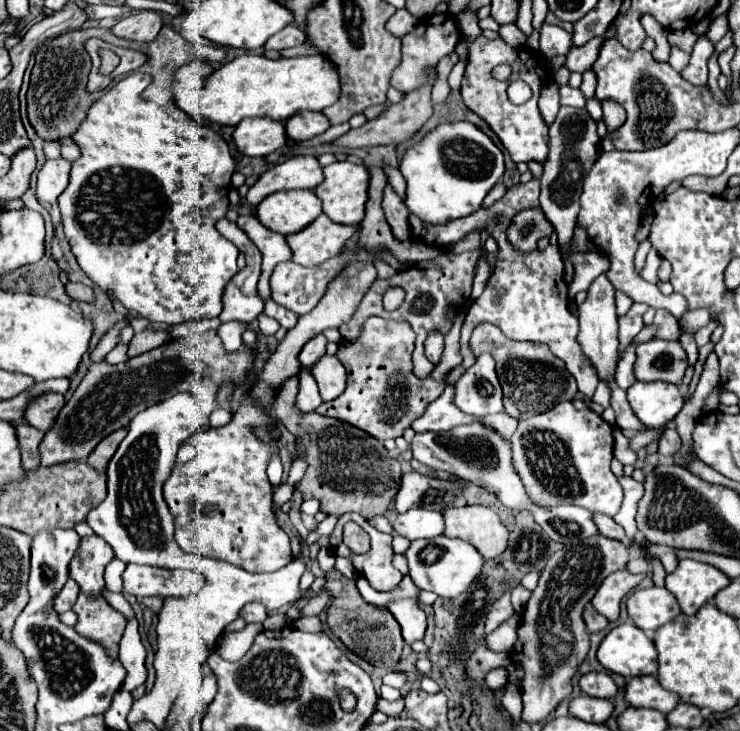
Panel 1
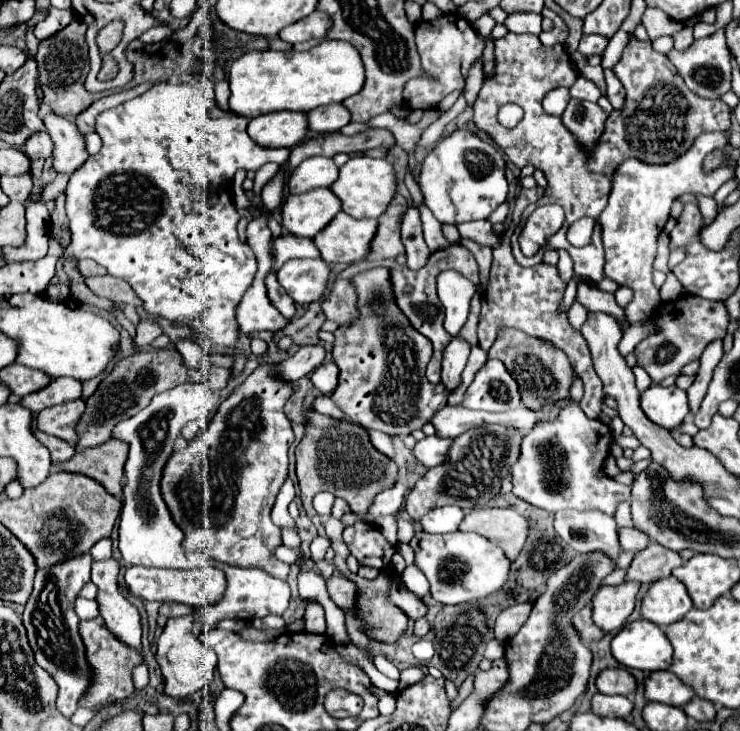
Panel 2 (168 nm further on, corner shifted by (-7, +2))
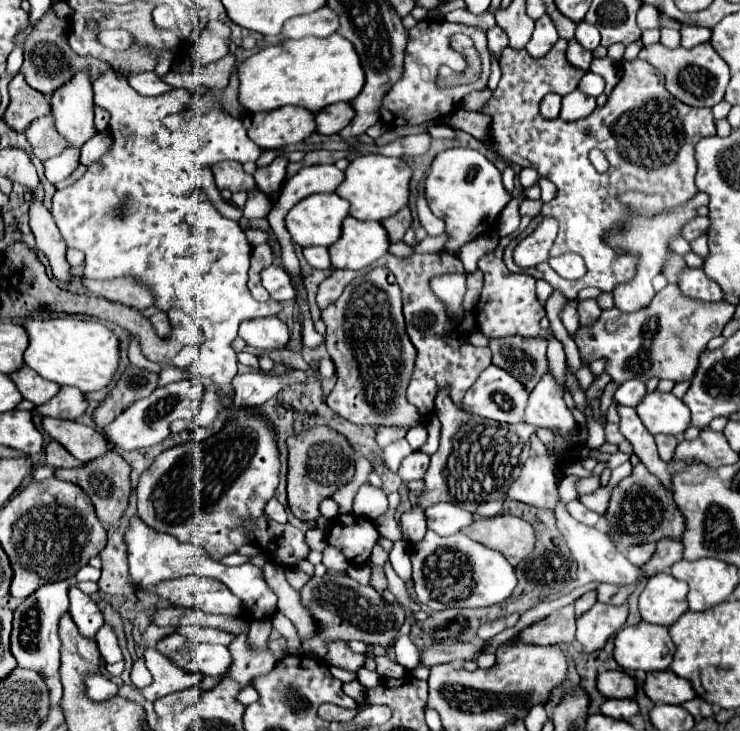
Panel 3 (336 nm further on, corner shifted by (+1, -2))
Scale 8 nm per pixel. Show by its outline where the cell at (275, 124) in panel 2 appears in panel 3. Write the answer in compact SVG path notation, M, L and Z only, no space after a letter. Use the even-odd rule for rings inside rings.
M288 105L284 109L268 111L268 113L254 113L252 123L248 127L248 135L256 145L262 149L284 149L290 145L298 145L308 139L316 131L314 113Z

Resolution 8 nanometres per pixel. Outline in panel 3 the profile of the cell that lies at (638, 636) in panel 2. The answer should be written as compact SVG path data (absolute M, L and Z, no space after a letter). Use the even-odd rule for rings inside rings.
M646 621L634 627L624 627L614 639L614 657L626 671L668 669L674 653L676 645L668 633L668 627Z

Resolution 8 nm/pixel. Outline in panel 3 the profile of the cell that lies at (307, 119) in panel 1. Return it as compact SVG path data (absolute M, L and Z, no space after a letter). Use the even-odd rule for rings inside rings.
M336 103L330 105L328 109L322 109L316 113L316 123L318 123L318 133L322 135L334 135L340 133L352 119L354 119L354 109L350 103Z

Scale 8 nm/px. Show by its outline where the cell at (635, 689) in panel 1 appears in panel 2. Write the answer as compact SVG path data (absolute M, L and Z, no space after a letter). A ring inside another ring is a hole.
M652 671L644 679L644 697L648 701L682 707L694 697L694 691L684 685L672 671Z

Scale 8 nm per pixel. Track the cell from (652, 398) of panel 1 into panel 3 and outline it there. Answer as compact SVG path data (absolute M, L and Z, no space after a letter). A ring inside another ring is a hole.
M648 393L636 411L652 435L682 435L690 427L688 405L672 393Z

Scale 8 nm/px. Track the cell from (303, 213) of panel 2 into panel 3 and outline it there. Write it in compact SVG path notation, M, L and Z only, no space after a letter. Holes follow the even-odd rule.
M316 193L300 203L296 203L288 215L286 215L286 227L292 235L292 241L300 247L312 247L312 245L334 245L342 235L342 221L348 217L350 203L336 193Z

